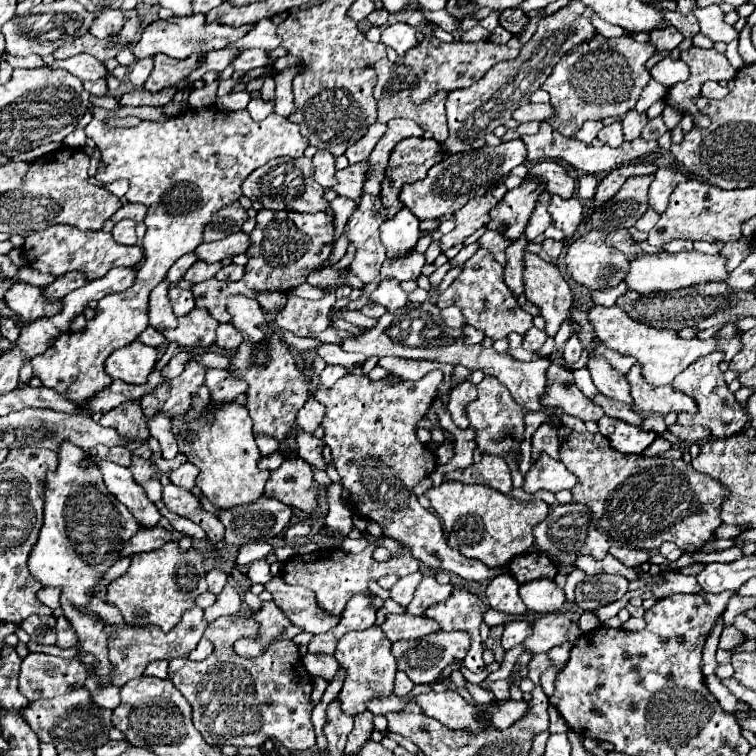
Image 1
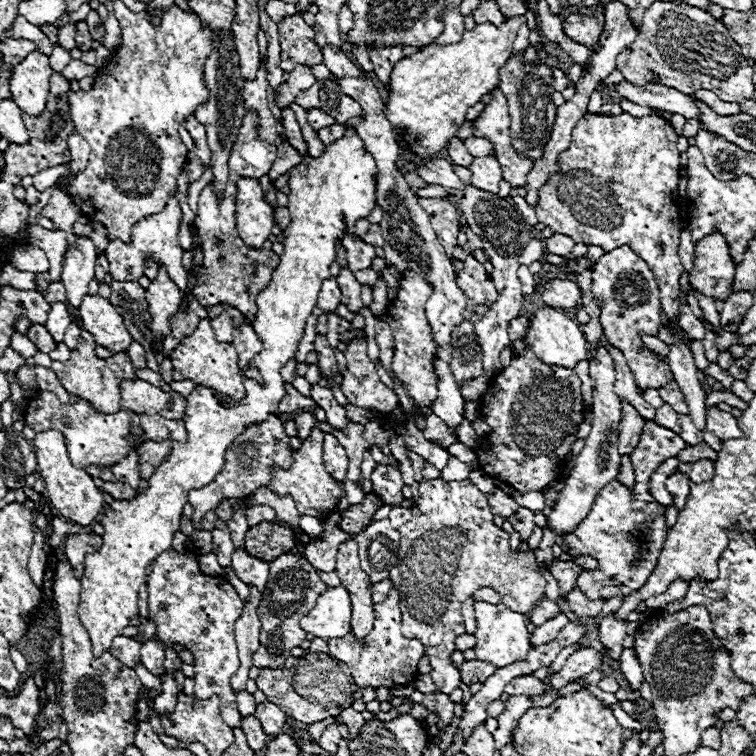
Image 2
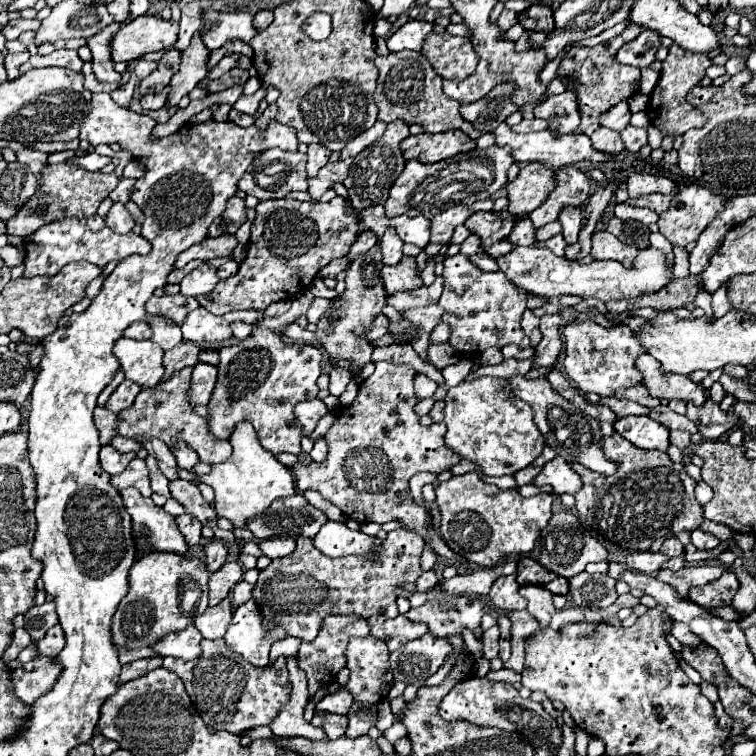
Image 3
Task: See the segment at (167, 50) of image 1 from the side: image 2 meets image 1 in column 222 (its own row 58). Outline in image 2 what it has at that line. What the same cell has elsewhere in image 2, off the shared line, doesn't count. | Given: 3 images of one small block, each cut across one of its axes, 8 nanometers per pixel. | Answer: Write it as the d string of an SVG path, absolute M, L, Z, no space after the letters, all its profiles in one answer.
M40 52L28 54L12 72L10 92L12 100L20 106L22 112L38 116L44 110L48 100L50 76L54 70L48 64L48 56Z

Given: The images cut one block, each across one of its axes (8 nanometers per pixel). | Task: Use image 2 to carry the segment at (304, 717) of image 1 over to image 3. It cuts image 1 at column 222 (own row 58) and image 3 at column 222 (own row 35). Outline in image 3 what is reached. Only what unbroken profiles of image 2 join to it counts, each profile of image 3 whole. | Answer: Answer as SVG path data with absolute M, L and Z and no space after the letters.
M222 638L202 640L202 656L196 660L184 662L172 656L164 658L164 668L174 672L184 682L186 692L206 726L214 730L228 730L232 734L242 734L248 728L270 724L290 694L284 658L278 658L274 666L256 668L240 656L234 656L234 652L224 646Z

